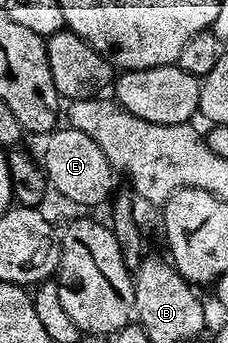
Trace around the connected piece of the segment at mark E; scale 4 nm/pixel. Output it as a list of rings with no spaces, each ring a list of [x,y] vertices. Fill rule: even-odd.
[[[57,128],[47,135],[44,146],[42,165],[44,173],[48,175],[48,184],[68,202],[76,206],[96,206],[99,202],[107,203],[113,197],[112,176],[114,169],[110,160],[103,155],[94,140],[71,128]]]

